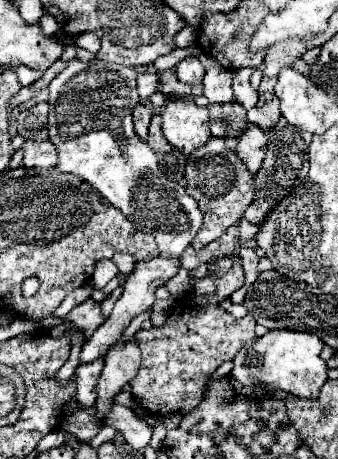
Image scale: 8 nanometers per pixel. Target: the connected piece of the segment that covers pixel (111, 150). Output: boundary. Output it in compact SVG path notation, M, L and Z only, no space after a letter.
M78 58L68 62L68 68L56 76L50 84L50 116L48 116L48 134L50 142L58 150L58 170L82 176L90 182L104 200L122 210L126 218L134 222L136 228L144 232L152 232L156 236L156 244L160 248L160 256L164 258L180 258L180 254L190 246L192 238L202 226L202 212L192 196L186 194L184 186L166 178L156 162L156 154L152 148L142 142L132 124L132 108L140 104L140 96L136 92L136 70L128 66L120 66L114 62L94 60L82 62Z

